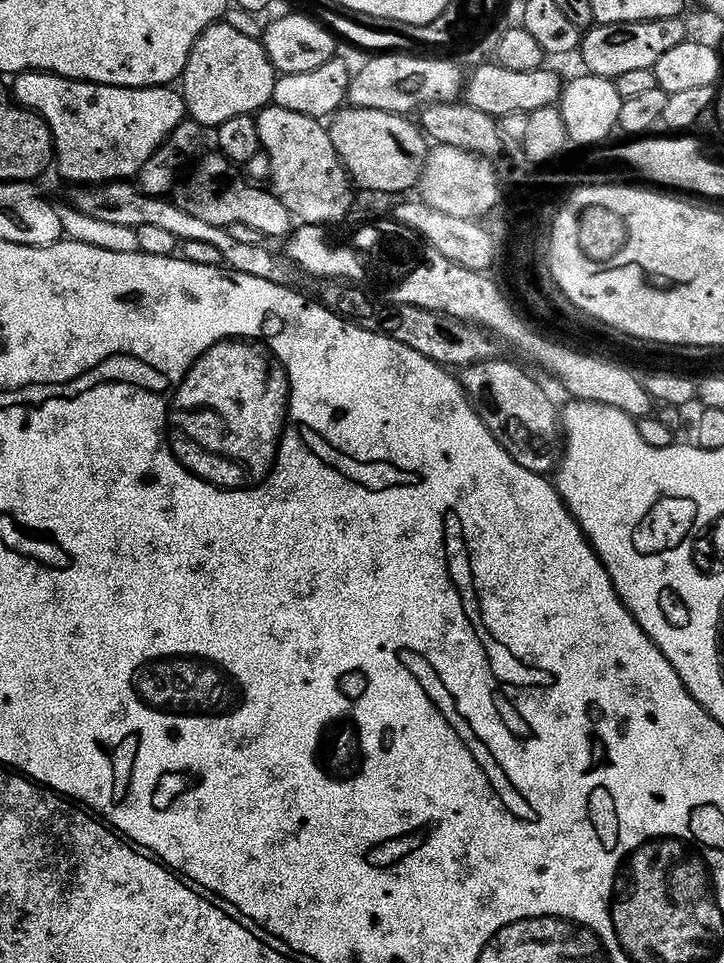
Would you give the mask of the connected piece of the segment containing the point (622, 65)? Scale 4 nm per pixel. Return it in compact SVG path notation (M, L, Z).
M683 15L670 18L650 18L638 22L606 22L605 24L593 23L581 35L579 49L583 61L593 76L607 76L615 78L629 70L655 69L658 58L666 54L678 42L689 39L688 24Z

